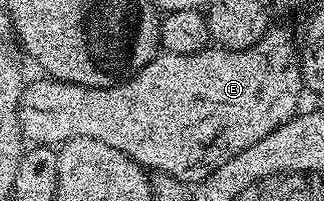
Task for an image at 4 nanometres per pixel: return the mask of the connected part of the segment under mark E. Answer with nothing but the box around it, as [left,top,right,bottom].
[16,31,303,185]

